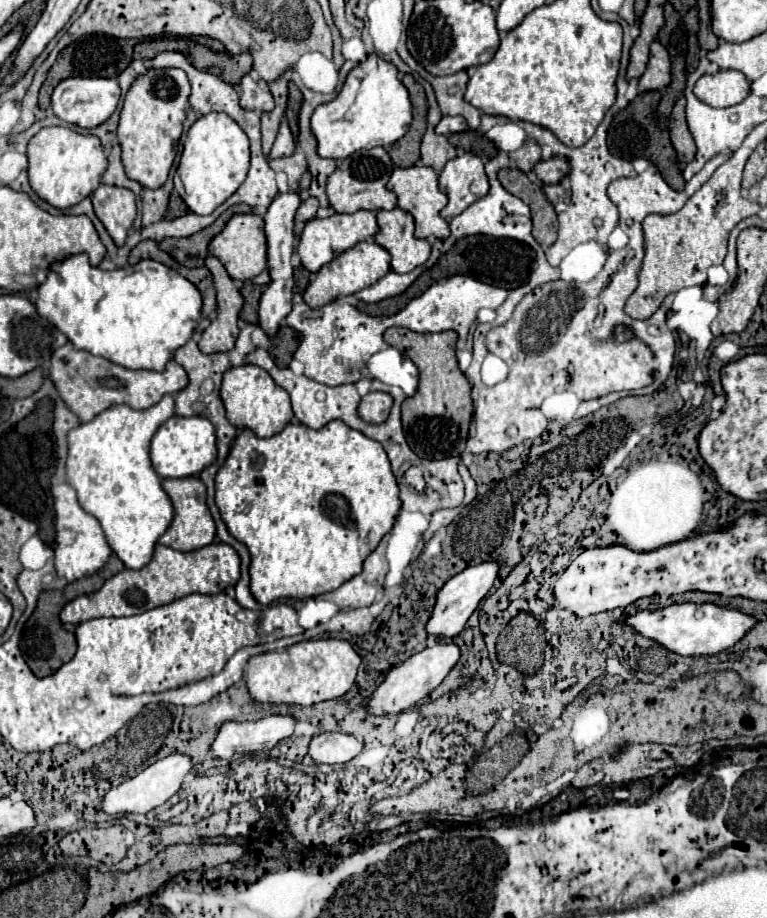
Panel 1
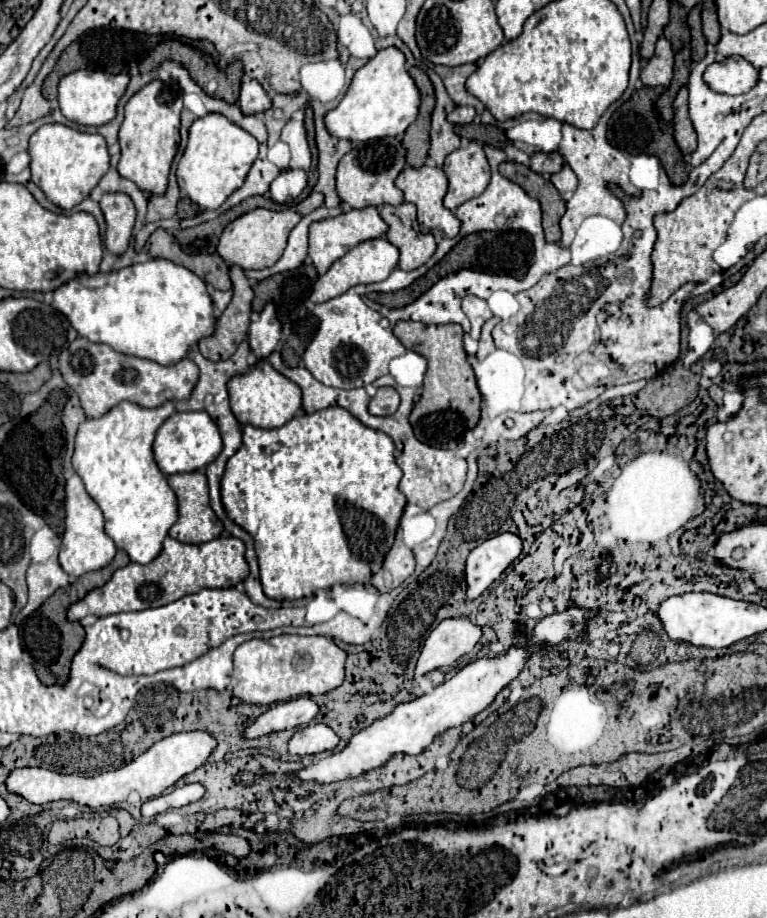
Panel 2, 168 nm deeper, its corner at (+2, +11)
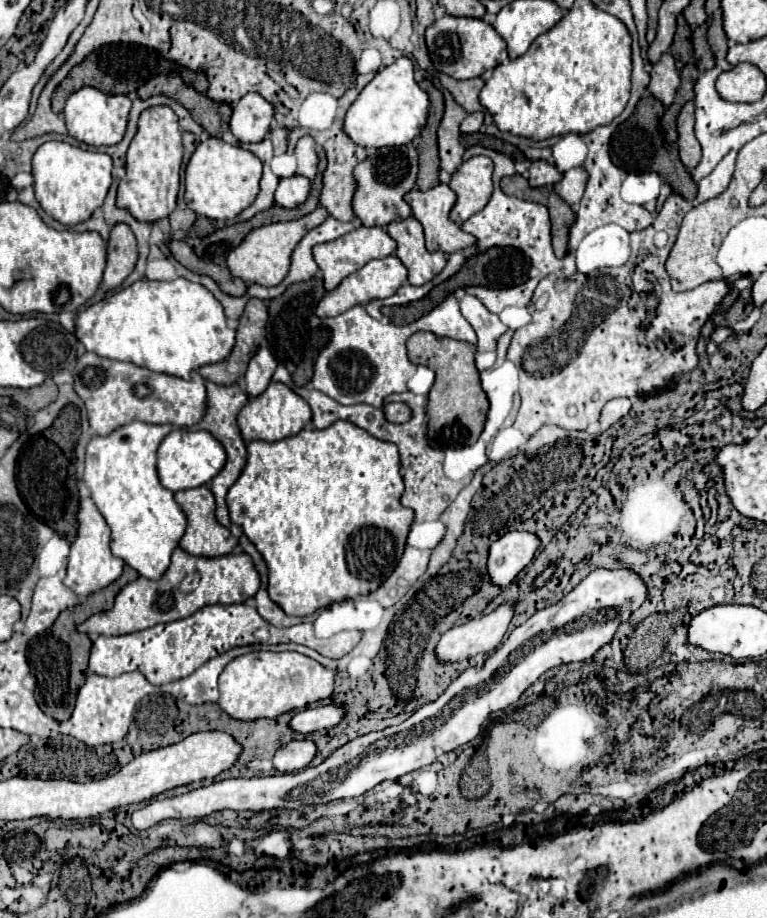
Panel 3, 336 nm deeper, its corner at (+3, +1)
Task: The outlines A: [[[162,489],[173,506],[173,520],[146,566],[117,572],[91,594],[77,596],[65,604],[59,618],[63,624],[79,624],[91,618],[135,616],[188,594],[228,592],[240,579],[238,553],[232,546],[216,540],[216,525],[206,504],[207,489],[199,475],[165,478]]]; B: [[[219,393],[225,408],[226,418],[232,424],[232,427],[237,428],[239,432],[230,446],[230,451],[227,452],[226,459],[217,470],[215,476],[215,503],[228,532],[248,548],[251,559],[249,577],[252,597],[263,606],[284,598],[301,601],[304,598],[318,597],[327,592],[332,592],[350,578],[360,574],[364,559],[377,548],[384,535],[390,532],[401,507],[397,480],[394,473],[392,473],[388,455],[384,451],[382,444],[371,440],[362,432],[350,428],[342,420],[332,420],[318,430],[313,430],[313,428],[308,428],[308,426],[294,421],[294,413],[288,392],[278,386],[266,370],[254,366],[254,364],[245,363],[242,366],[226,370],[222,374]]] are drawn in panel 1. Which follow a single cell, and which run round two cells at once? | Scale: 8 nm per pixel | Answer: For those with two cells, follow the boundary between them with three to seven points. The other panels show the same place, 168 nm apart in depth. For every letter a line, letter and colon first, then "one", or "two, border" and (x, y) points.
A: two, border (215, 540), (189, 551), (180, 551), (167, 545), (157, 544)
B: two, border (294, 421), (289, 422), (278, 433), (267, 437), (260, 437), (247, 427), (239, 430)

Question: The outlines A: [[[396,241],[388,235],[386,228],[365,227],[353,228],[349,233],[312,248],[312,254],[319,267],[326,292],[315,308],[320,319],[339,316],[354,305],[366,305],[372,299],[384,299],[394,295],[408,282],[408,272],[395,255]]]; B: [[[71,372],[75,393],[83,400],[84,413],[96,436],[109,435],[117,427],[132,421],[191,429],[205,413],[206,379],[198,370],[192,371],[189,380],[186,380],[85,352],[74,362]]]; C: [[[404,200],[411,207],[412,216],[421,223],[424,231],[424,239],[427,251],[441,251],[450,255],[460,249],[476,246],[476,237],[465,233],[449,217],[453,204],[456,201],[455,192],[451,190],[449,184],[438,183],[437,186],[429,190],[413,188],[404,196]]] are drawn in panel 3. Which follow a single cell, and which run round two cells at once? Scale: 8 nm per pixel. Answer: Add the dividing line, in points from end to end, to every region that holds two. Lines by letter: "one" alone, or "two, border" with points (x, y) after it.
A: two, border (394, 254), (369, 260), (350, 273), (337, 286), (326, 292)
B: one
C: one

